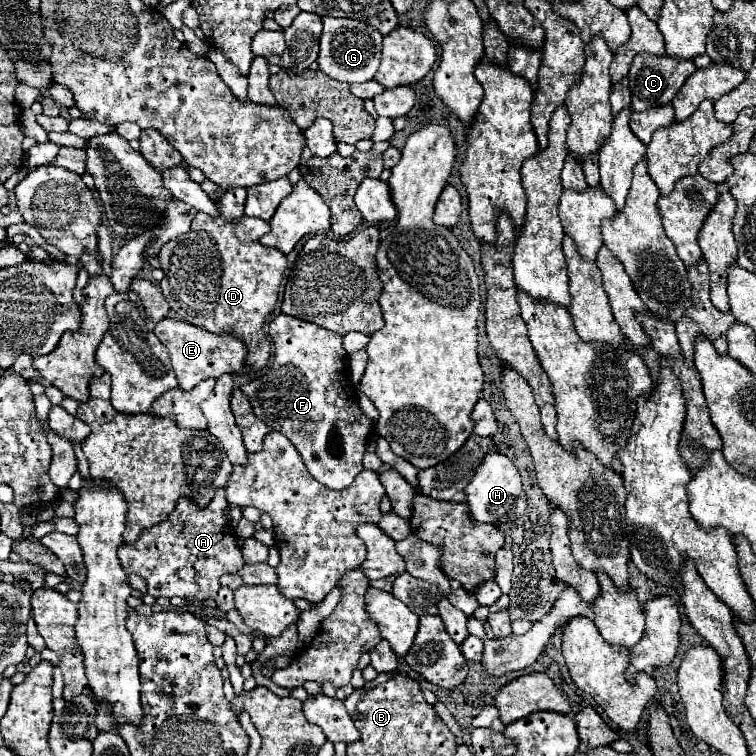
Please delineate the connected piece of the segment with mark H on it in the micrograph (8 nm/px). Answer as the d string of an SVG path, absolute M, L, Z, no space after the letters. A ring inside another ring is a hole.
M489 452L481 464L475 470L473 480L465 488L467 504L471 510L471 516L477 522L487 522L487 524L507 524L513 522L515 518L523 516L527 510L527 498L521 486L521 476L519 470L513 466L513 462L499 454L499 452Z

